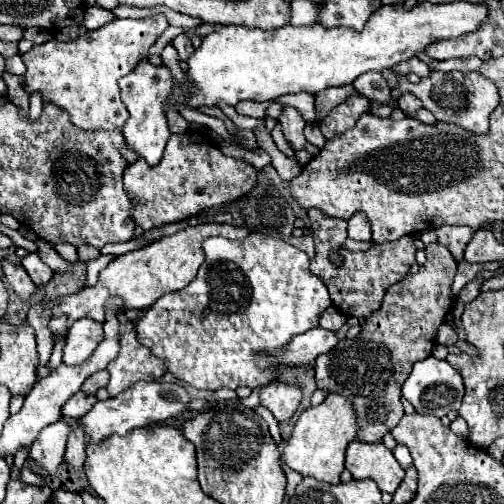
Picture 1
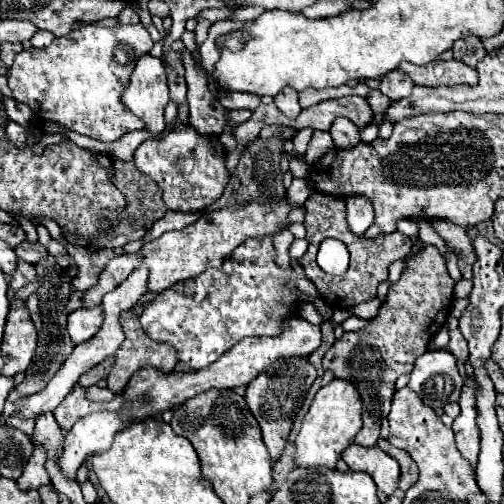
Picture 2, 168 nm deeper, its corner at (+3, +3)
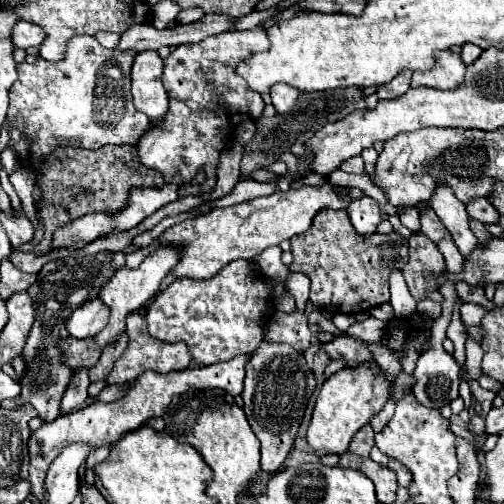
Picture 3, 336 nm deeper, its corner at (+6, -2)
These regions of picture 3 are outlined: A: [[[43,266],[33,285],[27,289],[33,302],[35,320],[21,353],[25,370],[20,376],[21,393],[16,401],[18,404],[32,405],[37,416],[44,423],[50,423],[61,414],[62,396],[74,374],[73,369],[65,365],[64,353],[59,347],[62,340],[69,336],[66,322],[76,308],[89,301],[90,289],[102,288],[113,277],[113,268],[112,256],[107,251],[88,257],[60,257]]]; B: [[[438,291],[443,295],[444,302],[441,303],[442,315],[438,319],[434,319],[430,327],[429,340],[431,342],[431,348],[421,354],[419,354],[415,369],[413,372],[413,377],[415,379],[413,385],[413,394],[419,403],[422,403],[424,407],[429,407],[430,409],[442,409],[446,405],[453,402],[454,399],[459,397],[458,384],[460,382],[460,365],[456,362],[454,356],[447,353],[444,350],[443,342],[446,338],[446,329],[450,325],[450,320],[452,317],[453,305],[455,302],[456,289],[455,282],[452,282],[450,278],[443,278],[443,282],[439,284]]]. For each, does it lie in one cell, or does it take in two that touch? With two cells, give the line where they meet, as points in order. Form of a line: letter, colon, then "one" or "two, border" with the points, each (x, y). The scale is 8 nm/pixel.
A: one
B: one

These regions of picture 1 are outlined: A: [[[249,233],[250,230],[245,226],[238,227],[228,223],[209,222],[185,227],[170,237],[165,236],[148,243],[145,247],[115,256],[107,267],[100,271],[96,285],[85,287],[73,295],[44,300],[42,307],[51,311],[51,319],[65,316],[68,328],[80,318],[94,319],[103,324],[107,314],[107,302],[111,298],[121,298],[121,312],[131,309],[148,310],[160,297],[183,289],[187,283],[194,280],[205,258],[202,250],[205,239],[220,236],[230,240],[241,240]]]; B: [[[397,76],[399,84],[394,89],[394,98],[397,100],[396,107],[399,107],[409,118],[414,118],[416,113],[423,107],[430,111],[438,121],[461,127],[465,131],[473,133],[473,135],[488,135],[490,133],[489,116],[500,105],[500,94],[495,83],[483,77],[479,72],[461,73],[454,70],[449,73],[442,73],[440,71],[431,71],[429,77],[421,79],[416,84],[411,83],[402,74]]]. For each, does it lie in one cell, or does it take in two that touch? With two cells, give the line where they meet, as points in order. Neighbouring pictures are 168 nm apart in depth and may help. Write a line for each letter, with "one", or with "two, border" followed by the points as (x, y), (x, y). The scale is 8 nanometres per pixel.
A: one
B: two, border (396, 99), (403, 92), (411, 92), (423, 106)

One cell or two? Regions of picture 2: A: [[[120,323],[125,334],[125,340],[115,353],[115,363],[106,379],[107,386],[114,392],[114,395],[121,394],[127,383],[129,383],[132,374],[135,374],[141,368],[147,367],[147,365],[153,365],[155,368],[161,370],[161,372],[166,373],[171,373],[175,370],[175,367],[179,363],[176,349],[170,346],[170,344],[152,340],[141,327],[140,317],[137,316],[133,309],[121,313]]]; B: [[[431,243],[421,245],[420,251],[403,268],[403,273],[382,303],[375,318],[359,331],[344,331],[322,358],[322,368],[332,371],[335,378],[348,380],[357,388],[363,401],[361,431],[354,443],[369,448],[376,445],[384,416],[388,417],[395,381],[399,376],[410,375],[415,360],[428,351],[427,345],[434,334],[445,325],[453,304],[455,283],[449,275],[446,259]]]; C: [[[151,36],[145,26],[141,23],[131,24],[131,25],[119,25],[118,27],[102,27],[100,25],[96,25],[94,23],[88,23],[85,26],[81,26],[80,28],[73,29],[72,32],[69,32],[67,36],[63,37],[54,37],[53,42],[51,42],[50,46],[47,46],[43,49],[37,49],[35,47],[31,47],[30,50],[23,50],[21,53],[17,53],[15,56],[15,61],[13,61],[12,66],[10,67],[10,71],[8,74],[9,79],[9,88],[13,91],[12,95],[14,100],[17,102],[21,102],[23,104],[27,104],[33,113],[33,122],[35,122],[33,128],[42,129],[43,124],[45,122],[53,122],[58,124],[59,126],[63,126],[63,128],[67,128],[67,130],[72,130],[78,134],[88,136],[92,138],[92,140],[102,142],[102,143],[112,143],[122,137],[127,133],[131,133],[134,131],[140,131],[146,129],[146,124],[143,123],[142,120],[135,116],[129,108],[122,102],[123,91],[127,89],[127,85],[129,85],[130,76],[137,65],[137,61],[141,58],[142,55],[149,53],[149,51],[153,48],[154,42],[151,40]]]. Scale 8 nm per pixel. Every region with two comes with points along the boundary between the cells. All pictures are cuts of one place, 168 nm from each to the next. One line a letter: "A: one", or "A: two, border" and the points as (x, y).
A: one
B: one
C: one

